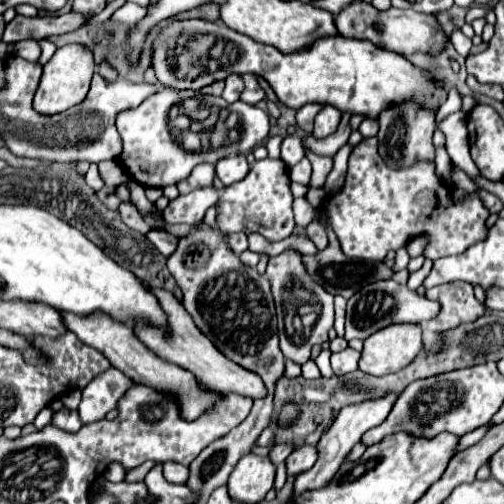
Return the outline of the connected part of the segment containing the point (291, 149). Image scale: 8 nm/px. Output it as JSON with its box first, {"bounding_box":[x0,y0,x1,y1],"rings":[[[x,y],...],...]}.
{"bounding_box":[282,136,304,170],"rings":[[[286,136],[282,140],[282,162],[286,164],[286,168],[290,170],[294,164],[298,164],[298,160],[304,158],[304,148],[298,136]]]}

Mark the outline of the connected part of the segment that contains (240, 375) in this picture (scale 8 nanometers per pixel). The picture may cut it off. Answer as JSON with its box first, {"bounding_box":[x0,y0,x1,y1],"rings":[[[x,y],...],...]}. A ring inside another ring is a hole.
{"bounding_box":[136,288,266,400],"rings":[[[154,288],[154,294],[158,296],[164,312],[168,314],[168,322],[170,322],[170,330],[172,330],[172,336],[170,338],[164,338],[160,330],[156,328],[150,328],[148,324],[142,324],[136,328],[138,332],[138,338],[158,356],[162,356],[166,362],[174,362],[178,364],[180,368],[186,368],[190,372],[194,372],[196,380],[214,390],[214,392],[220,392],[220,394],[240,394],[240,396],[246,396],[246,398],[252,398],[252,400],[258,400],[262,396],[266,396],[266,384],[262,384],[262,378],[256,374],[256,372],[250,372],[246,368],[242,368],[240,364],[234,364],[232,360],[228,360],[210,340],[208,336],[204,336],[192,316],[186,312],[186,308],[182,308],[182,304],[166,290],[160,290],[160,288]]]}

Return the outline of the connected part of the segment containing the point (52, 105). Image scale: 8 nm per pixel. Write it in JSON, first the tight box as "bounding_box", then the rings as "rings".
{"bounding_box":[34,44,96,114],"rings":[[[66,44],[58,48],[50,62],[44,64],[44,74],[34,96],[34,108],[42,114],[56,114],[68,110],[70,106],[80,104],[82,98],[86,98],[88,94],[94,68],[96,68],[94,56],[90,56],[90,50],[82,48],[82,44]]]}

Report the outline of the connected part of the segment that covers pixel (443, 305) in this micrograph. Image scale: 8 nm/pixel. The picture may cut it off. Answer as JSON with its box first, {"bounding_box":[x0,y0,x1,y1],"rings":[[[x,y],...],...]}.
{"bounding_box":[426,282,486,332],"rings":[[[466,282],[442,284],[426,290],[428,300],[440,302],[440,314],[426,324],[430,332],[446,332],[464,322],[474,322],[486,308],[476,300],[474,288]]]}

